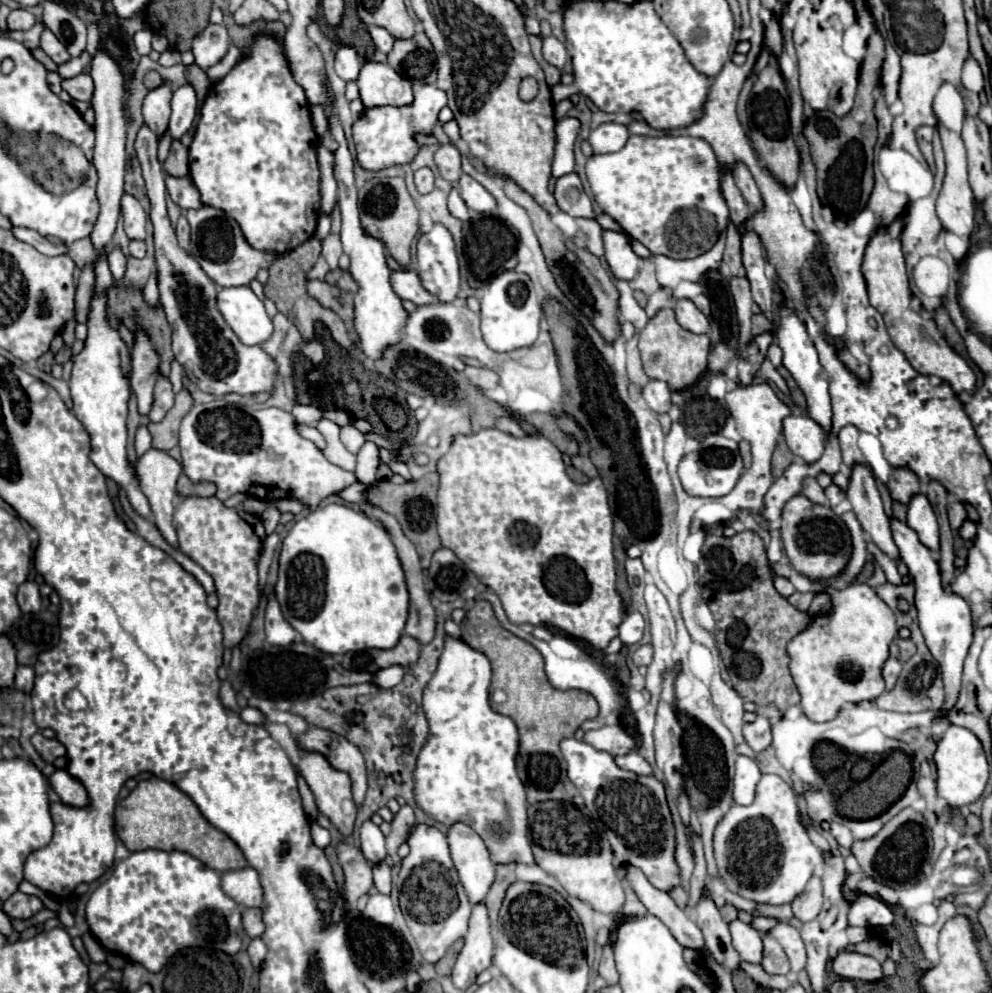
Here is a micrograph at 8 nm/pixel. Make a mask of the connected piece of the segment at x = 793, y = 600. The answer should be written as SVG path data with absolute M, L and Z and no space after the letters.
M796 592L796 594L792 594L788 600L790 600L790 604L794 604L798 610L808 610L808 606L810 606L810 602L812 602L812 598L814 598L814 592L808 592L808 594L802 594L802 592Z

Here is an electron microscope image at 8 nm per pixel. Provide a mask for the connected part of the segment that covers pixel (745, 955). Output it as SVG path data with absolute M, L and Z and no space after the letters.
M732 920L730 922L730 932L732 932L732 944L738 950L740 958L744 962L758 964L762 960L762 938L760 938L760 932L754 930L750 924L744 924L740 920Z

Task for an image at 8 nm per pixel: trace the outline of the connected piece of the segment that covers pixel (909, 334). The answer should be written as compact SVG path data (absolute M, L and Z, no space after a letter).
M880 228L868 242L862 262L862 276L868 286L868 298L870 304L882 314L884 324L888 328L888 334L896 348L904 352L908 362L920 372L920 374L936 374L944 382L952 386L952 390L958 392L974 392L976 390L976 376L972 368L966 364L962 356L958 356L948 342L944 340L944 334L938 330L934 320L922 318L918 312L910 308L912 292L908 286L908 274L904 266L904 254L902 254L902 242L900 238L892 238L886 228Z

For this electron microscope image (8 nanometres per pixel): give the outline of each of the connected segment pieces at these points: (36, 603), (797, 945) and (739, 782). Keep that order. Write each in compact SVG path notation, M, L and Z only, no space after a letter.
M24 582L18 588L18 606L24 614L40 612L40 594L36 582Z
M778 924L776 928L770 930L770 934L782 944L782 948L786 950L788 958L790 958L790 966L794 972L800 972L806 964L806 950L802 944L802 938L798 934L796 928L792 928L790 924Z
M738 756L736 760L736 778L734 778L734 802L750 804L756 796L756 784L760 780L758 764L748 756Z

